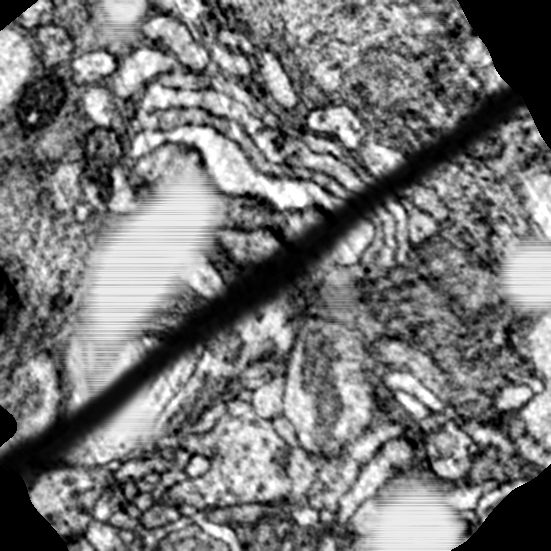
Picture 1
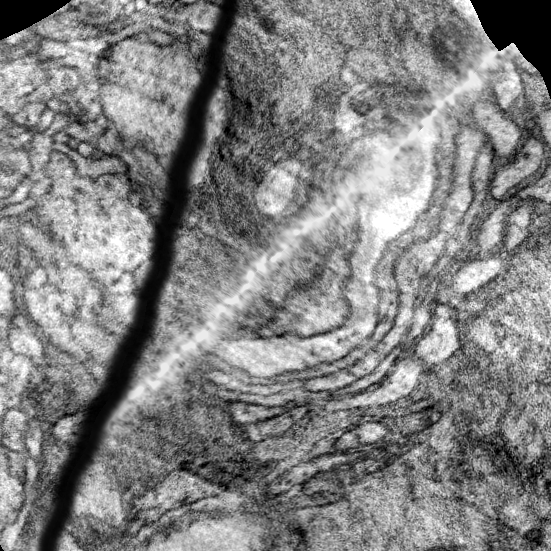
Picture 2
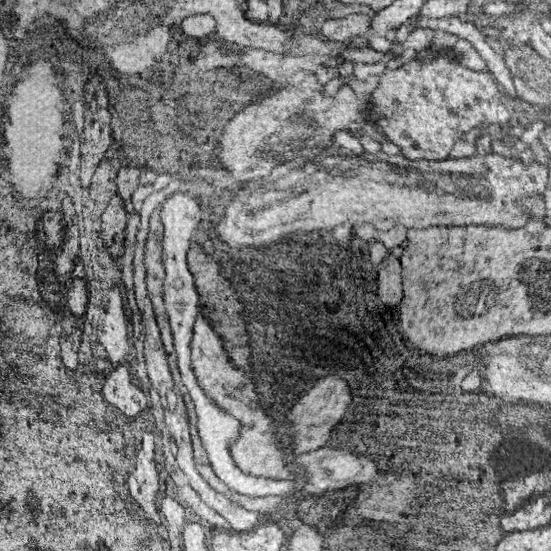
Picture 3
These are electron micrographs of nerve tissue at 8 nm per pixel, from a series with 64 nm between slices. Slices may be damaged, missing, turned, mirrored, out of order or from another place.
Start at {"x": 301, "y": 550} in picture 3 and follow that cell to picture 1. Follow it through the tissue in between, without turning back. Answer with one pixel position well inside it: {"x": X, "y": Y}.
{"x": 96, "y": 105}

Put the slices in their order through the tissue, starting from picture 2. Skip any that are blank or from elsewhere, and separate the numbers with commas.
2, 1, 3

